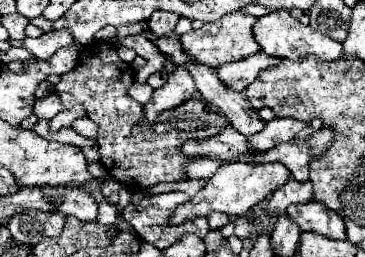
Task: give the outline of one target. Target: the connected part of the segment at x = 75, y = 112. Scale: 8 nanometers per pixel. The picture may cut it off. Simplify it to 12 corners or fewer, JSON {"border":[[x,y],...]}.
{"border":[[81,106],[61,110],[49,120],[49,130],[57,132],[85,116]]}

